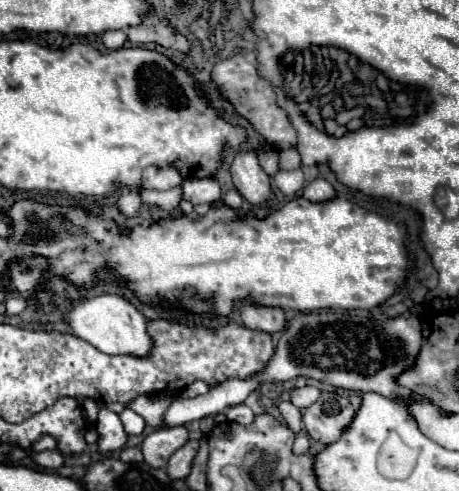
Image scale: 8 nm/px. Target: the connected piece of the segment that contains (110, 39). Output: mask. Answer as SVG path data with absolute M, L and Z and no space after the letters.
M108 30L108 32L102 34L102 42L104 42L106 48L118 50L118 48L122 48L124 42L126 42L126 32L122 32L122 30Z

